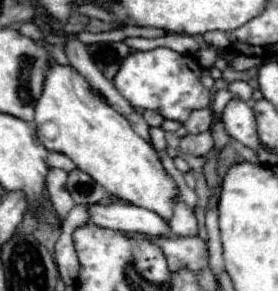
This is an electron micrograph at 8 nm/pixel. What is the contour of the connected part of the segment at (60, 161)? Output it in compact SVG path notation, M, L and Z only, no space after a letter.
M50 152L48 158L46 158L46 164L48 164L50 168L62 168L62 170L66 170L66 172L72 172L72 170L76 168L74 162L72 162L68 156L60 154L60 152Z

